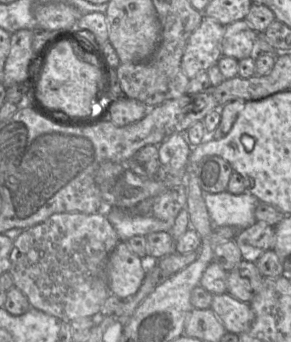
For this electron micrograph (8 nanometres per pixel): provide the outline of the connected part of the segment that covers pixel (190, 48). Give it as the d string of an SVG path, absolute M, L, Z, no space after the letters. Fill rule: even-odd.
M204 17L190 35L183 53L181 67L191 80L201 72L217 65L222 55L225 26L210 17Z

